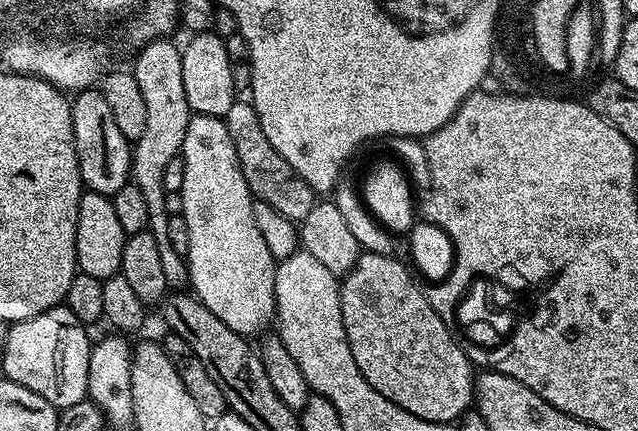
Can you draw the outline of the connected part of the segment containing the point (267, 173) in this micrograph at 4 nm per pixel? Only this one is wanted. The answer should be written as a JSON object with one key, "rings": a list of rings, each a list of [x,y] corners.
{"rings":[[[235,101],[224,118],[228,125],[228,137],[232,137],[232,145],[236,145],[236,157],[251,195],[259,203],[272,205],[276,213],[289,219],[300,221],[308,217],[316,201],[315,191],[295,173],[288,161],[284,161],[284,157],[280,157],[280,153],[276,153],[276,149],[272,149],[272,141],[268,141],[268,137],[264,137],[264,129],[260,129],[260,117],[253,102],[245,102]]]}

